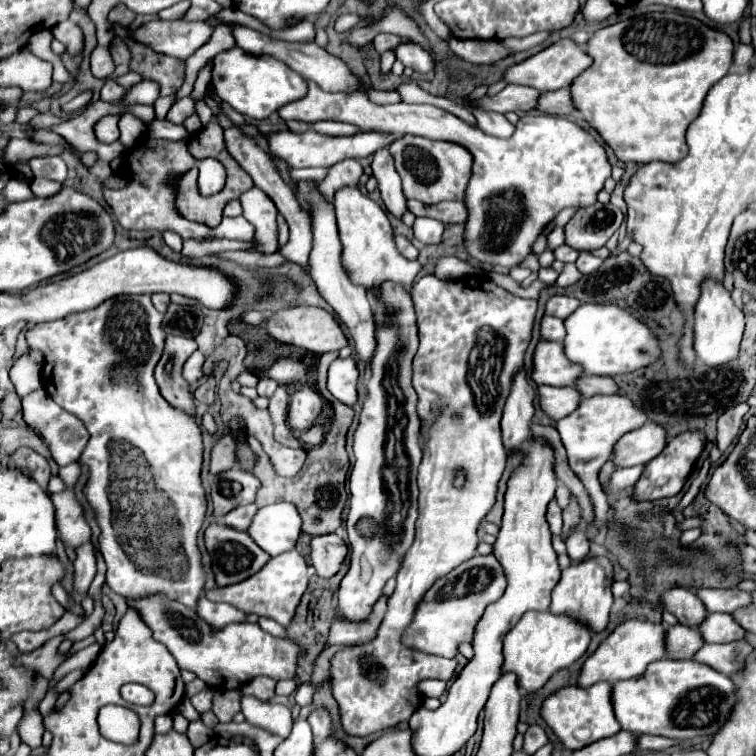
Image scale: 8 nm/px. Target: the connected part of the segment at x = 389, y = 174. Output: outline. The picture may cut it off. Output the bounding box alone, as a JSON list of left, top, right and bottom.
[371,146,407,218]

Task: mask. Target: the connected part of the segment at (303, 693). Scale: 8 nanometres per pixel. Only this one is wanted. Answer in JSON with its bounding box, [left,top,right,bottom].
[295,680,315,706]

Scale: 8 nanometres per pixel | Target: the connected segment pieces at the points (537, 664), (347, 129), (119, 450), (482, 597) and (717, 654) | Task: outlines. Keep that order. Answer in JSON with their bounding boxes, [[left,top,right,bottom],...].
[[501,612,591,692],[311,120,359,136],[27,296,207,608],[405,554,507,658],[695,640,753,674]]

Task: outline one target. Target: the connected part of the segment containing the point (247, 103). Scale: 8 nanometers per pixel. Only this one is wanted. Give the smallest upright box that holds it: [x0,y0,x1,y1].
[211,46,307,120]

